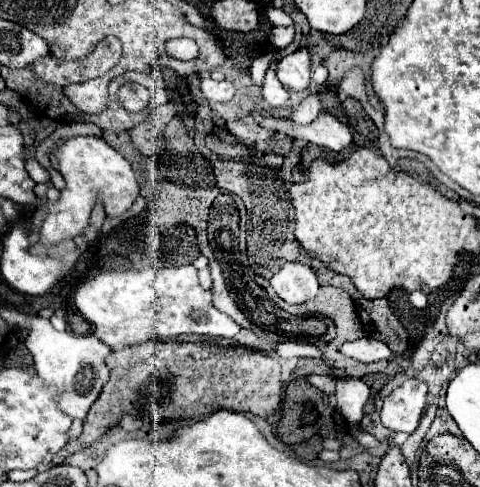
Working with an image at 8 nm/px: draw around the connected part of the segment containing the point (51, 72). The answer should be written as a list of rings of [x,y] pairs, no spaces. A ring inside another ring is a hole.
[[[115,36],[103,38],[95,50],[83,60],[61,62],[53,56],[45,56],[33,64],[33,72],[47,84],[67,86],[73,82],[85,82],[107,74],[121,58],[121,42]]]

